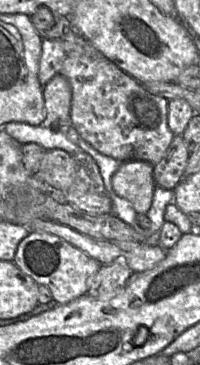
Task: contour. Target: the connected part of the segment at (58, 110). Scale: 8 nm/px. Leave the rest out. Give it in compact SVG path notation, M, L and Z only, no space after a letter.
M58 74L47 82L43 86L43 98L46 118L41 125L51 127L51 123L71 124L72 89L66 77Z

